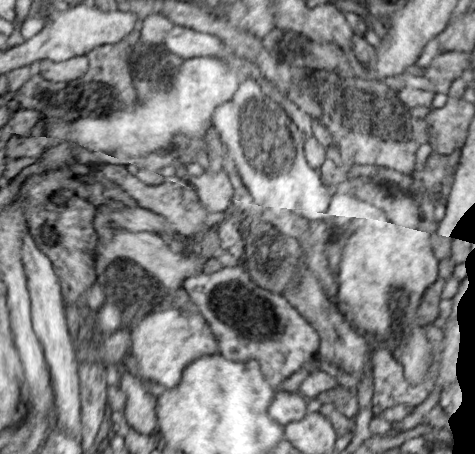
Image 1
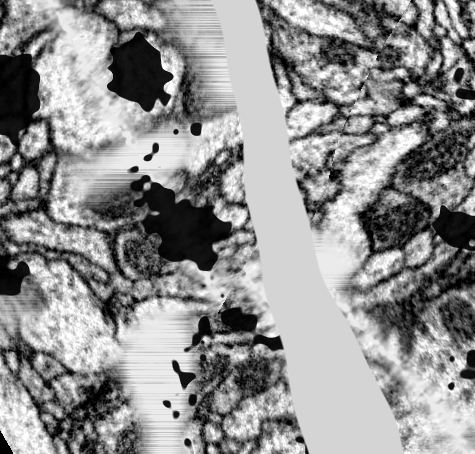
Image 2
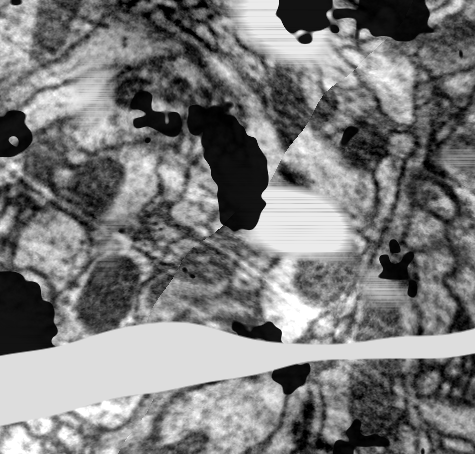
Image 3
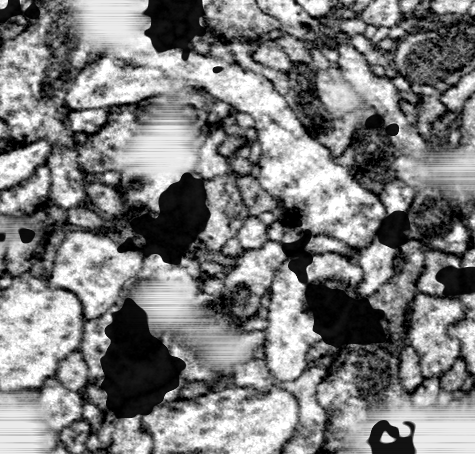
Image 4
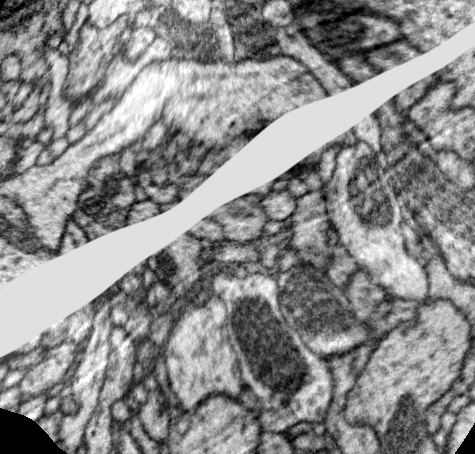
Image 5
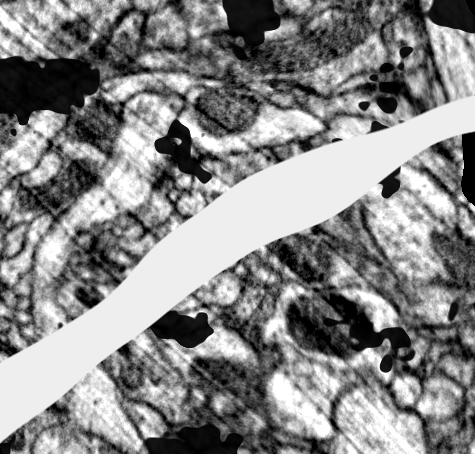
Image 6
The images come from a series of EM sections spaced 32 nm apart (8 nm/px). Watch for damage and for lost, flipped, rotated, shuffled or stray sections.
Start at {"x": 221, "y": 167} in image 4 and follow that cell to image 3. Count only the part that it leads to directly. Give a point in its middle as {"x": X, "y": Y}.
{"x": 185, "y": 148}

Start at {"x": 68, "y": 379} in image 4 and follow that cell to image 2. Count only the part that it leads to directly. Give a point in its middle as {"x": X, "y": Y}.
{"x": 33, "y": 146}

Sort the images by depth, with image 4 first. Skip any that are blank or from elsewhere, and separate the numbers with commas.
4, 5, 6, 3, 1, 2

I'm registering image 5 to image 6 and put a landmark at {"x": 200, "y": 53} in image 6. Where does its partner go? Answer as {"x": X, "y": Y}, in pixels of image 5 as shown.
{"x": 398, "y": 128}

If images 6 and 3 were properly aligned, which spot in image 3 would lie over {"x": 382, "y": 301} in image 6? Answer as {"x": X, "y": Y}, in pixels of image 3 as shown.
{"x": 127, "y": 416}

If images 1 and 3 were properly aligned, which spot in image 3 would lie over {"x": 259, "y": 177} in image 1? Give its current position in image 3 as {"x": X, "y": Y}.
{"x": 292, "y": 271}

